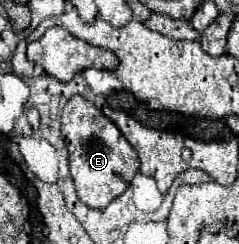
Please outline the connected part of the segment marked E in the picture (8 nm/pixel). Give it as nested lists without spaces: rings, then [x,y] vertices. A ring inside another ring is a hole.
[[[73,96],[61,112],[61,136],[69,150],[69,170],[79,200],[89,208],[105,208],[119,198],[139,170],[139,156],[119,128],[87,98]]]

